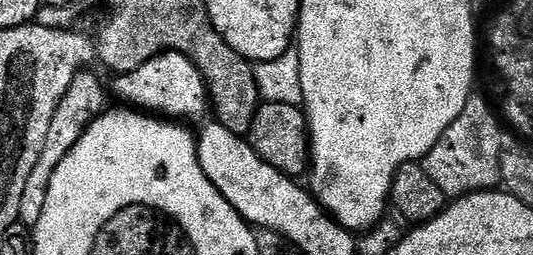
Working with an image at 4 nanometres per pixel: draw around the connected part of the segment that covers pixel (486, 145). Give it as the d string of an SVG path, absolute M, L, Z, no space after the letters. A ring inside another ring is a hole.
M475 93L467 100L465 109L461 109L457 121L453 121L453 125L441 133L441 141L429 149L421 165L425 173L429 173L429 181L437 185L440 196L471 195L475 191L490 191L500 186L499 174L504 150L503 135L499 132L499 123L490 105L479 93Z

